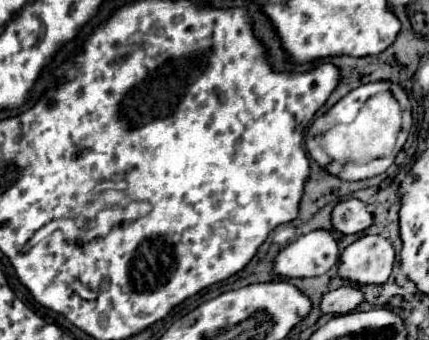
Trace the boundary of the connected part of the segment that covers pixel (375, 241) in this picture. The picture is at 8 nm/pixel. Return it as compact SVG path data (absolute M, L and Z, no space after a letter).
M365 235L341 253L339 275L355 285L385 283L393 271L395 249L381 235Z

